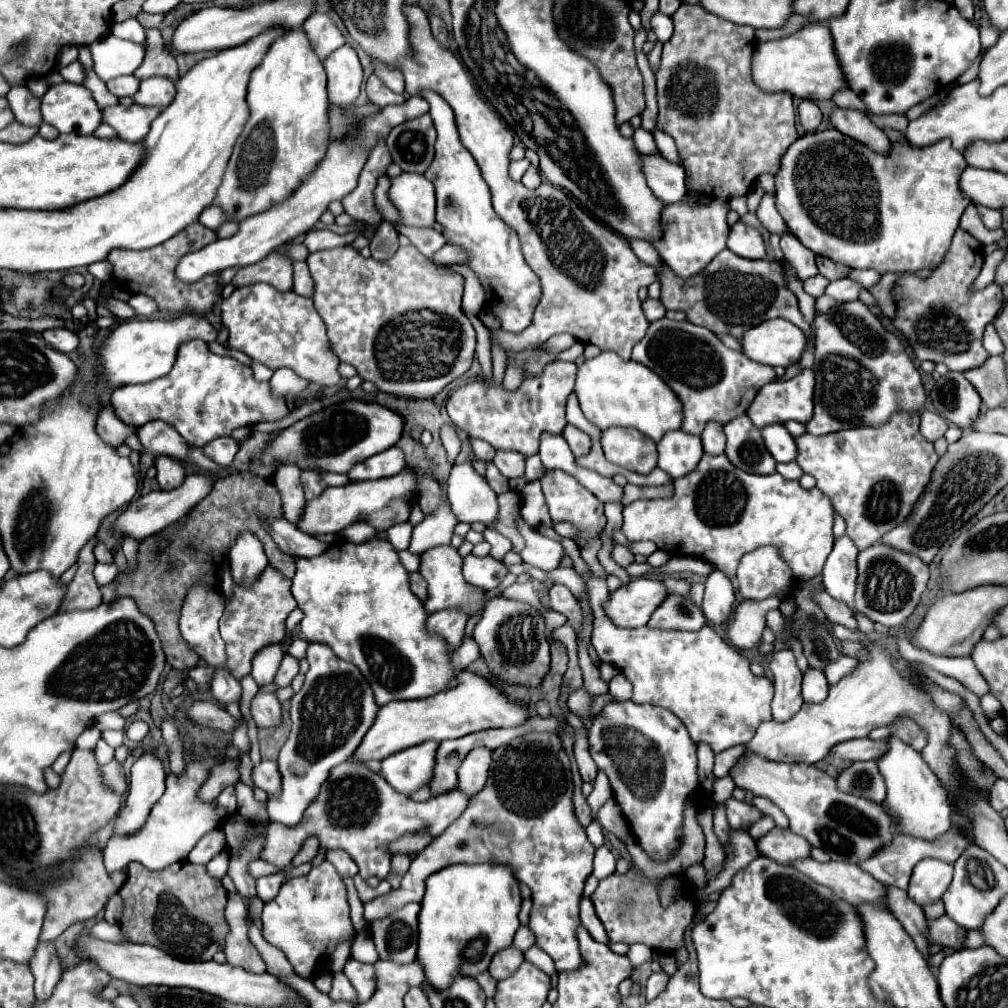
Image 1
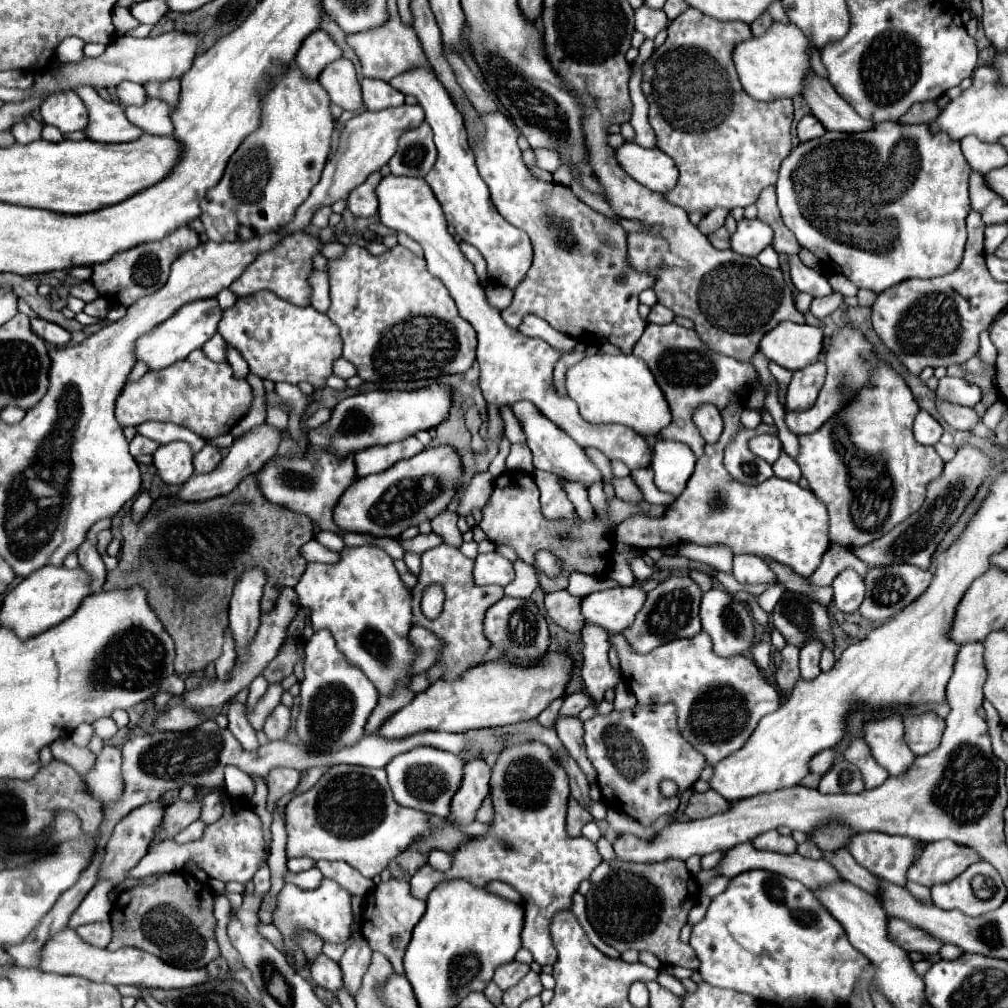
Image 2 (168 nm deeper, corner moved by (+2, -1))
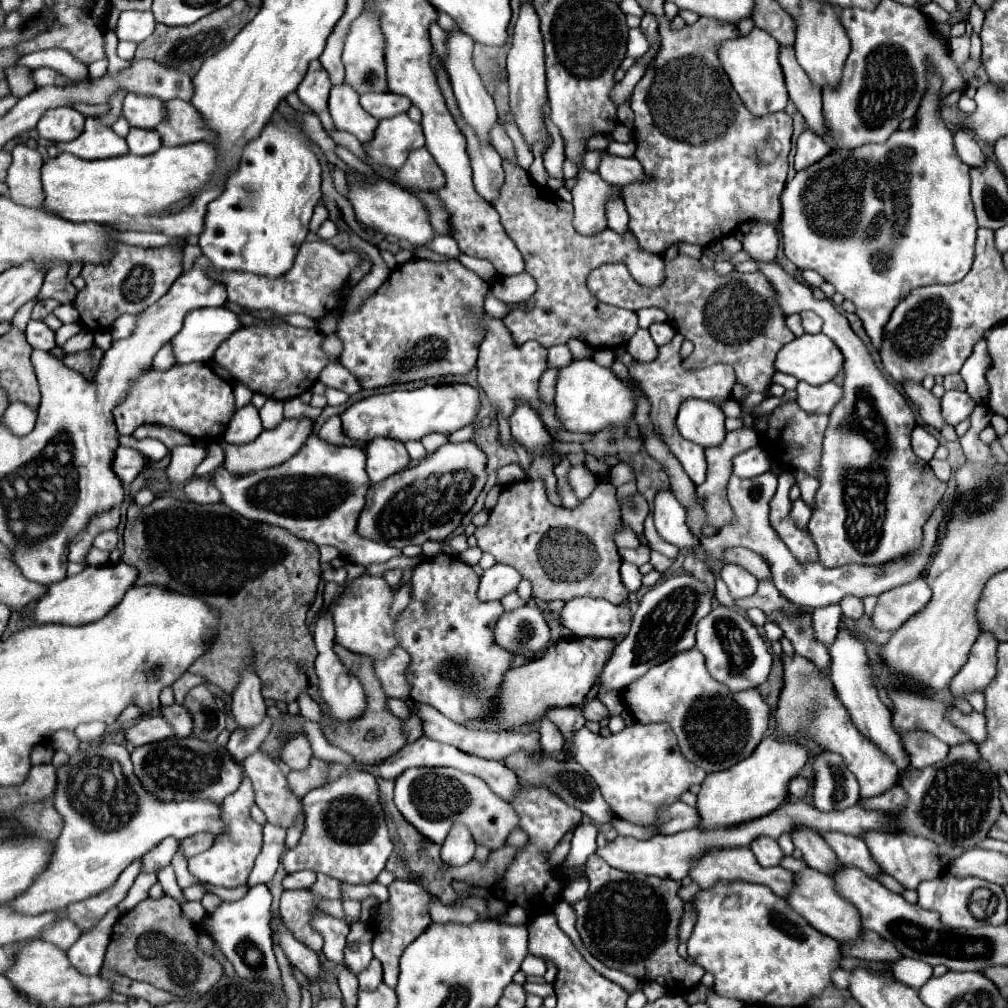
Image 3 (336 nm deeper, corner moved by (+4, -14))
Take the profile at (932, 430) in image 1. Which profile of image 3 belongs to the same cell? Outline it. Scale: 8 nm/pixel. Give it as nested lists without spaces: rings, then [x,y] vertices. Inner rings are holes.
[[[915,426],[915,428],[913,428],[913,434],[911,434],[911,446],[913,446],[913,452],[915,452],[921,460],[929,462],[929,460],[933,458],[933,454],[935,454],[939,442],[935,440],[935,436],[933,436],[927,428]]]

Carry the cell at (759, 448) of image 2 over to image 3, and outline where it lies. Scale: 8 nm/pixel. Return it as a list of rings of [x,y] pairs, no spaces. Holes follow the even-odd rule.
[[[749,448],[733,460],[733,474],[739,478],[755,478],[771,468],[771,458],[763,448]]]

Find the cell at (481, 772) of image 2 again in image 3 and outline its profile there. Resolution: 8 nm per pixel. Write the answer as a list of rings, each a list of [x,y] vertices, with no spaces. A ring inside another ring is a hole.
[[[453,824],[441,846],[441,856],[449,866],[463,866],[475,854],[475,840],[465,824]]]

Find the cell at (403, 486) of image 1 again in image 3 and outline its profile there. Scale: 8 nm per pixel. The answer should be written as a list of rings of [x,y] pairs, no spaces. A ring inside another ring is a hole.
[[[449,442],[421,464],[389,476],[379,484],[371,484],[365,508],[357,520],[359,536],[395,548],[423,544],[427,540],[445,540],[483,490],[487,480],[485,462],[485,454],[473,442]],[[397,528],[405,528],[405,540],[401,540],[401,530]]]

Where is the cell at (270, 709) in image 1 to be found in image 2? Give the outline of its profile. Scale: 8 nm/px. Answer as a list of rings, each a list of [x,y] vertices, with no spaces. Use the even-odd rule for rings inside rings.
[[[279,705],[273,709],[269,719],[265,721],[265,735],[269,741],[283,741],[291,729],[291,709],[285,705]]]

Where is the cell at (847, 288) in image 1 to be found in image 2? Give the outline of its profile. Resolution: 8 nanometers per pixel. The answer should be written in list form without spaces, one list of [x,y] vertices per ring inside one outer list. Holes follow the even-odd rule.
[[[833,293],[833,295],[829,295],[829,297],[813,299],[809,311],[811,311],[817,319],[825,319],[825,317],[831,315],[841,303],[843,303],[843,295],[841,295],[841,293]]]

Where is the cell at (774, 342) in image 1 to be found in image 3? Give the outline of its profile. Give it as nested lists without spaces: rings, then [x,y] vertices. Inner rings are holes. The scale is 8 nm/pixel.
[[[803,334],[785,344],[775,358],[775,370],[813,386],[825,384],[841,372],[843,354],[825,334]]]

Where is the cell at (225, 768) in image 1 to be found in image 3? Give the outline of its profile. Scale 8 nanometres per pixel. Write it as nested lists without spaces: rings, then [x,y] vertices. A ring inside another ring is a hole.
[[[167,838],[163,840],[163,844],[157,844],[155,848],[151,848],[151,852],[147,852],[147,856],[141,858],[143,872],[159,872],[163,866],[171,862],[177,848],[179,848],[179,842],[175,838]]]

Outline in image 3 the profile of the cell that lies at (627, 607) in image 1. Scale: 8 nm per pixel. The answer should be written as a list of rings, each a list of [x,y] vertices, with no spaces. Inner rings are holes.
[[[575,598],[561,610],[563,626],[579,638],[623,638],[631,628],[631,610],[603,598]]]

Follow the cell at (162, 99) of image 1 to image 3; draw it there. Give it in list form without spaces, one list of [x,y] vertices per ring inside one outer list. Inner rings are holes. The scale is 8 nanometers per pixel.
[[[131,128],[127,134],[127,144],[131,154],[153,154],[161,148],[161,136],[157,130],[145,130],[145,128]]]

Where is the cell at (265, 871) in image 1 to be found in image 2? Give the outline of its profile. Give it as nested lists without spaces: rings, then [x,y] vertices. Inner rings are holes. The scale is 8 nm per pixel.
[[[317,867],[309,869],[309,871],[287,873],[285,875],[285,881],[287,883],[293,883],[293,885],[297,885],[301,889],[317,889],[321,885],[321,879],[323,879],[323,875],[321,875],[321,871]]]

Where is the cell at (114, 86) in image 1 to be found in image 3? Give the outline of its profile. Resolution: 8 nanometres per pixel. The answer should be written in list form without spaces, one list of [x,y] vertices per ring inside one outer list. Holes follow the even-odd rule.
[[[127,94],[123,100],[123,116],[131,126],[155,128],[163,120],[163,102],[155,96]]]

